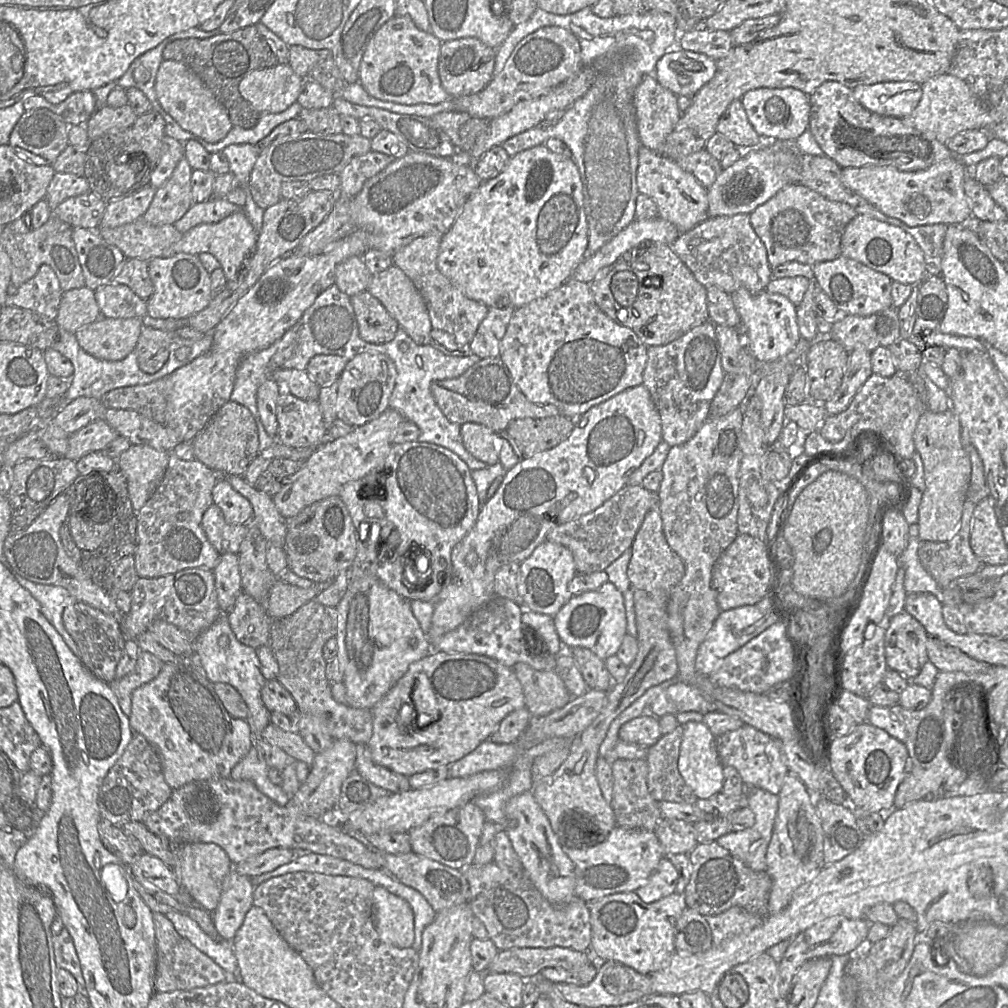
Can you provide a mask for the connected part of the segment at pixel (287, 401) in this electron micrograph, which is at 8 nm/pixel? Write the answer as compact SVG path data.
M283 388L276 408L276 440L290 447L318 447L327 439L318 401L299 399Z

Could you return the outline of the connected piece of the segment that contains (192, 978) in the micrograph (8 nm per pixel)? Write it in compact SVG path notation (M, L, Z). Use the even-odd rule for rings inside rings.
M153 913L156 931L157 968L155 992L172 992L210 986L227 980L228 974L213 959L182 937L166 915Z

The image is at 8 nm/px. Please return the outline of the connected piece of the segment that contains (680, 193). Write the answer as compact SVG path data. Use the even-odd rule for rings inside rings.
M642 145L638 150L636 183L639 193L656 203L658 217L672 223L680 234L690 231L709 218L708 189L674 160L662 157Z

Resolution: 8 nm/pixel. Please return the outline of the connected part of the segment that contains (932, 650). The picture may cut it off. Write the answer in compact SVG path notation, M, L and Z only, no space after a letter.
M928 636L926 647L929 661L940 672L961 671L966 674L977 674L987 671L991 666L968 656L956 647L942 643L934 637Z

